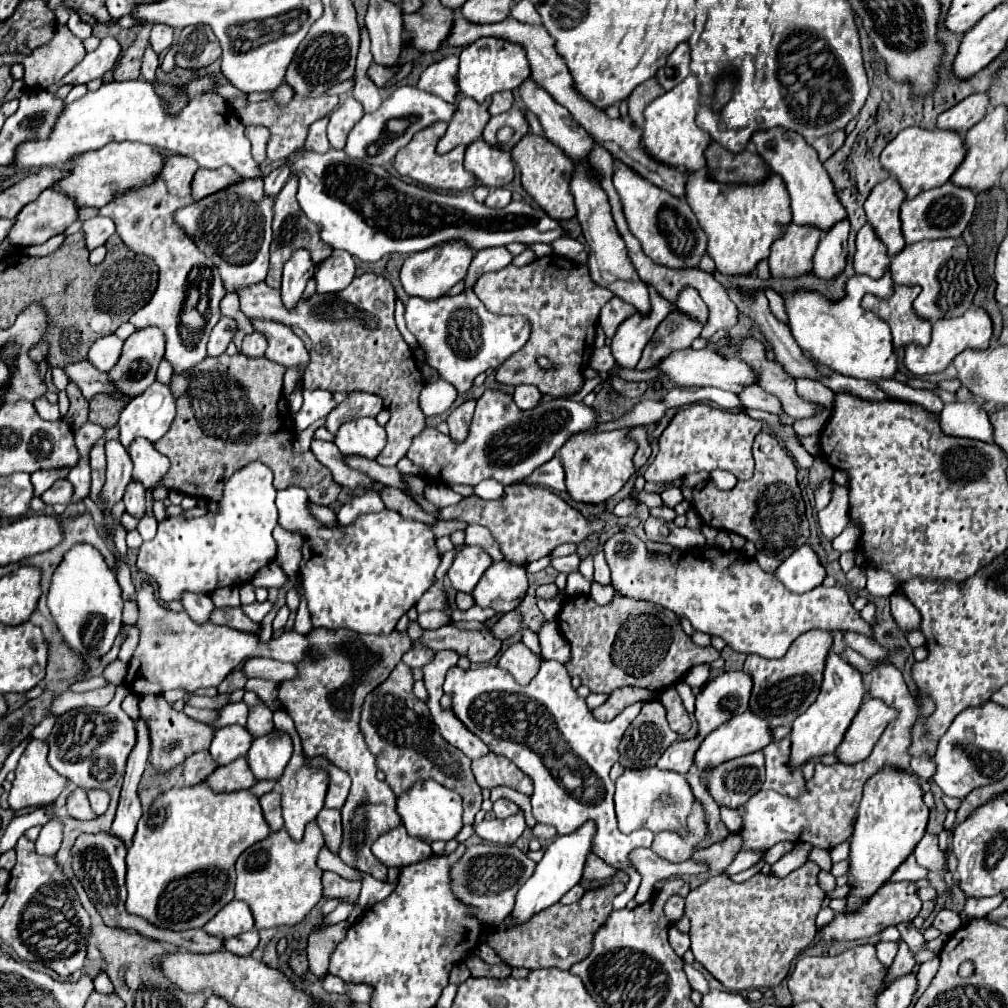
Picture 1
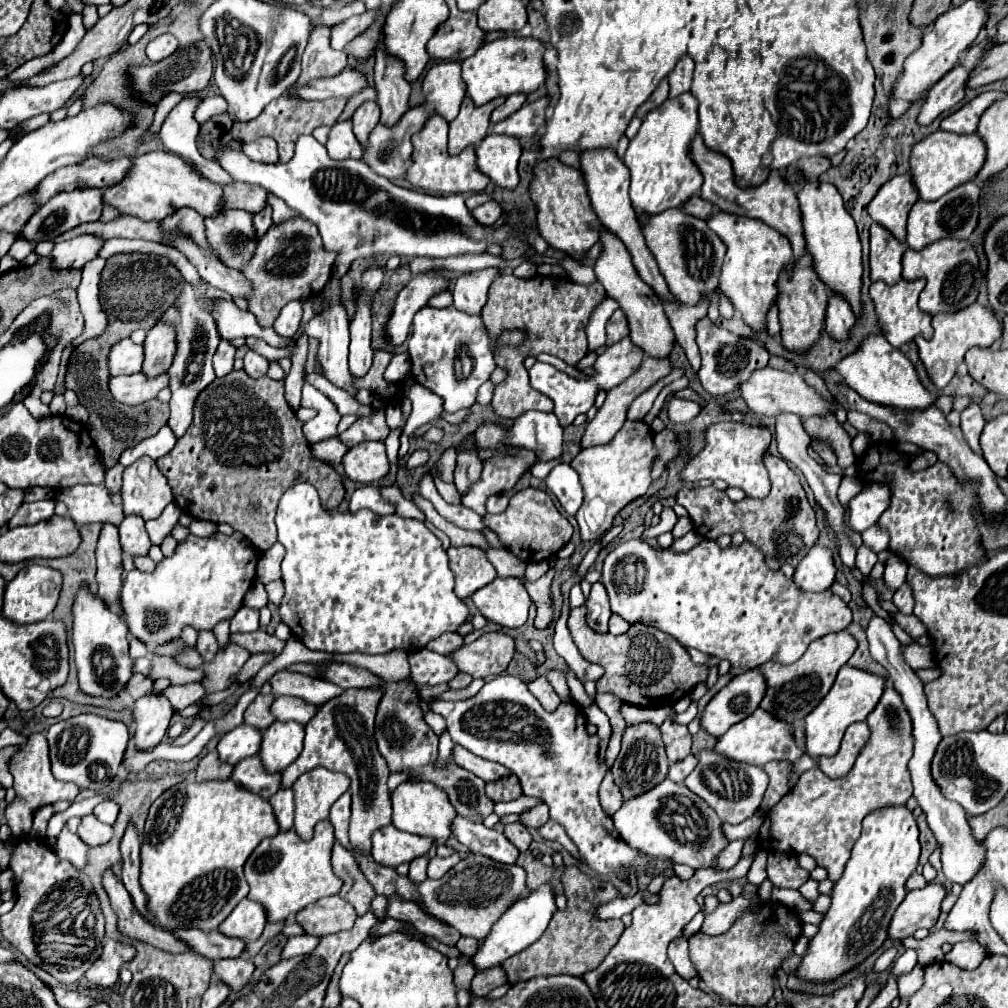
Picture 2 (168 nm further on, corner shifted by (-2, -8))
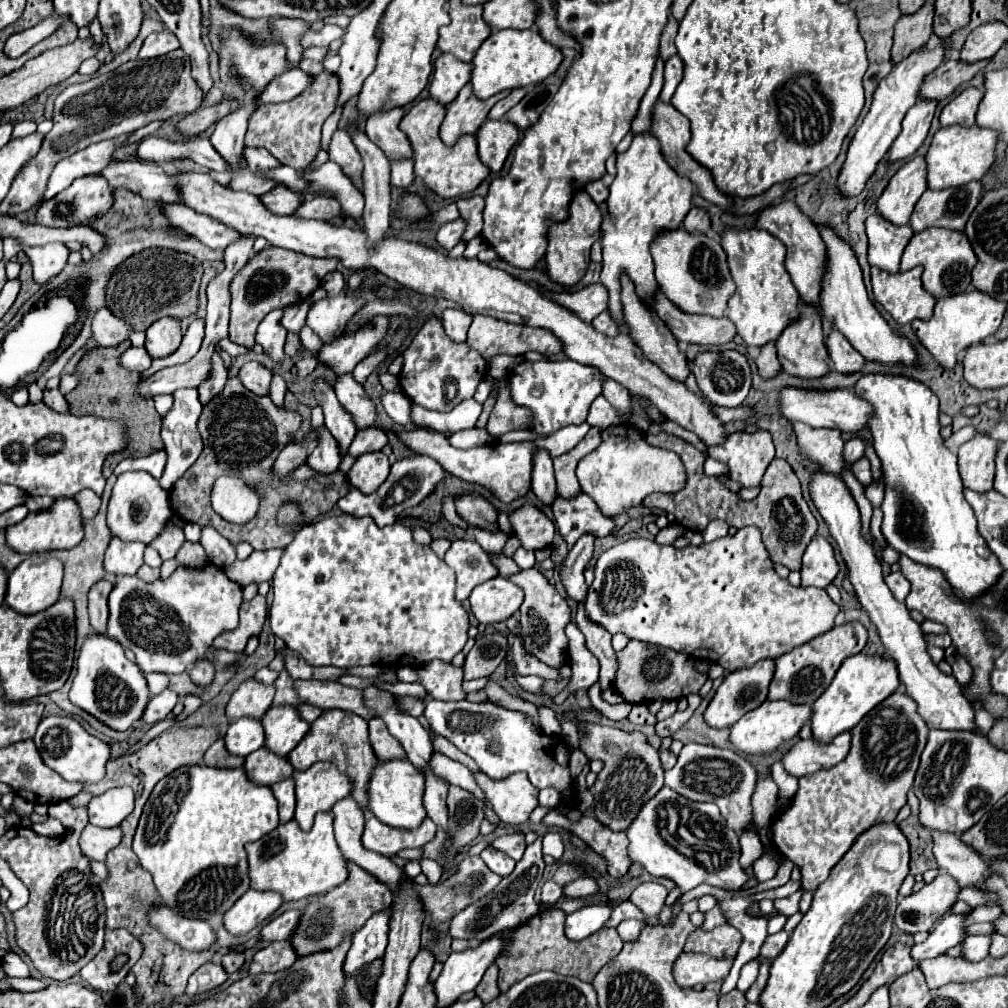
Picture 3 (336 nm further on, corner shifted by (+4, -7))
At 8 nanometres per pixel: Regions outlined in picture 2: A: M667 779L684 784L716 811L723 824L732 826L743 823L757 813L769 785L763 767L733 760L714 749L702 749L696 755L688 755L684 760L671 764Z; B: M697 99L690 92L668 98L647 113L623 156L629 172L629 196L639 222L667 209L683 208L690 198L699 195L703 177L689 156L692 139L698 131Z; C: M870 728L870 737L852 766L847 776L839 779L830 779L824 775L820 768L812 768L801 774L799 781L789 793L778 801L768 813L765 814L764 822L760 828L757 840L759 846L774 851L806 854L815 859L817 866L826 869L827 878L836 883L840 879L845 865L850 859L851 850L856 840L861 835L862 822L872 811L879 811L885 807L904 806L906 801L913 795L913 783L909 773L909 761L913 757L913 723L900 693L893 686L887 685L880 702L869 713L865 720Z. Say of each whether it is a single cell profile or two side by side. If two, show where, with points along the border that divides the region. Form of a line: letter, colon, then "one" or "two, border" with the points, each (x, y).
A: two, border (695, 755), (695, 764), (683, 780), (684, 783)
B: one
C: one

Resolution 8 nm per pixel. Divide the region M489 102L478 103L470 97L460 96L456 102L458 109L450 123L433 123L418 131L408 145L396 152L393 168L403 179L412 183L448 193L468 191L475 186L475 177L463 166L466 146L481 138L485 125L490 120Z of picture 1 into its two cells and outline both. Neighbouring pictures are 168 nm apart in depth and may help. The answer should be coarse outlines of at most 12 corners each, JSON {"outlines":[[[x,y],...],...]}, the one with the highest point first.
{"outlines":[[[460,96],[439,155],[481,138],[490,120],[489,102]],[[440,121],[418,131],[392,162],[403,179],[459,193],[475,177],[463,166],[466,146],[443,155]]]}

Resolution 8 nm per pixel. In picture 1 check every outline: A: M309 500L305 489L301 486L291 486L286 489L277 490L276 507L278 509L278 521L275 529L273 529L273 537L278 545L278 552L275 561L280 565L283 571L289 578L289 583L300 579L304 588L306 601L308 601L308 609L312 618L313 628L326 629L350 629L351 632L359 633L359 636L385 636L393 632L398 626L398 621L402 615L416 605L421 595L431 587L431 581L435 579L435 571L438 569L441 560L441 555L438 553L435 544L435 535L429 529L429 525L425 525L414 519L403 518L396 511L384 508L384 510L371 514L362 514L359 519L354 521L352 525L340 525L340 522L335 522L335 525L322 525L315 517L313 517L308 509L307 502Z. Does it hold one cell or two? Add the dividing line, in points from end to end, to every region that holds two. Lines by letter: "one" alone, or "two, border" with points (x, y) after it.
A: two, border (278, 524), (295, 531), (302, 538), (299, 578)

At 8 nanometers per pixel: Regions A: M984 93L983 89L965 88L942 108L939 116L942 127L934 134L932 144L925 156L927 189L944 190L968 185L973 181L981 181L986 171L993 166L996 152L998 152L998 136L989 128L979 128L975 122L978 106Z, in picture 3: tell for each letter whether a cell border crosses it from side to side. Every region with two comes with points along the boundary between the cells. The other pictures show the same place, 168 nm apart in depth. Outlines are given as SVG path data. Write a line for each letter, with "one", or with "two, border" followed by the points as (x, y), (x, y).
A: two, border (975, 125), (964, 126), (955, 124), (942, 127)

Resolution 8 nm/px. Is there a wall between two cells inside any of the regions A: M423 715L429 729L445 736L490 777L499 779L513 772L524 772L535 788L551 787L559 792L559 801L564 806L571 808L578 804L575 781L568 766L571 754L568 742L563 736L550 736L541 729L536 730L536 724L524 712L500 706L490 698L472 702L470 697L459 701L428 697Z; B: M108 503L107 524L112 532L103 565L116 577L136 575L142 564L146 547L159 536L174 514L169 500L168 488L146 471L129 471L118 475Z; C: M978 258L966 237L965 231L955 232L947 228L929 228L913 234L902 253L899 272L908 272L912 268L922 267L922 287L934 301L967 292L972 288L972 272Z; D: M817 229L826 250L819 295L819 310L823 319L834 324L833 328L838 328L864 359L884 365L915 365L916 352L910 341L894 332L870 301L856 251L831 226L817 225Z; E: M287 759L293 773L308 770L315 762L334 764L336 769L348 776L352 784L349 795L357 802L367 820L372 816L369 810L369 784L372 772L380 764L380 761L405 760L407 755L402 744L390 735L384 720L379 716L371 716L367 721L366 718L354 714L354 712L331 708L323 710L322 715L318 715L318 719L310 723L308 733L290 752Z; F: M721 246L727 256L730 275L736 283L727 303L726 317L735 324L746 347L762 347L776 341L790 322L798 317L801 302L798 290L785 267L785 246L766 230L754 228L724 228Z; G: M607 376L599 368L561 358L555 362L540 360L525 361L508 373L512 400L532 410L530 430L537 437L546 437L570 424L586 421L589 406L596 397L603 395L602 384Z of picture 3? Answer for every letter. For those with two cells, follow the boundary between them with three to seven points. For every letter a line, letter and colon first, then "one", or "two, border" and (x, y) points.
A: one
B: two, border (113, 536), (116, 535), (125, 540), (141, 541), (147, 545)
C: one
D: one
E: two, border (368, 721), (369, 743), (379, 761)
F: one
G: one

